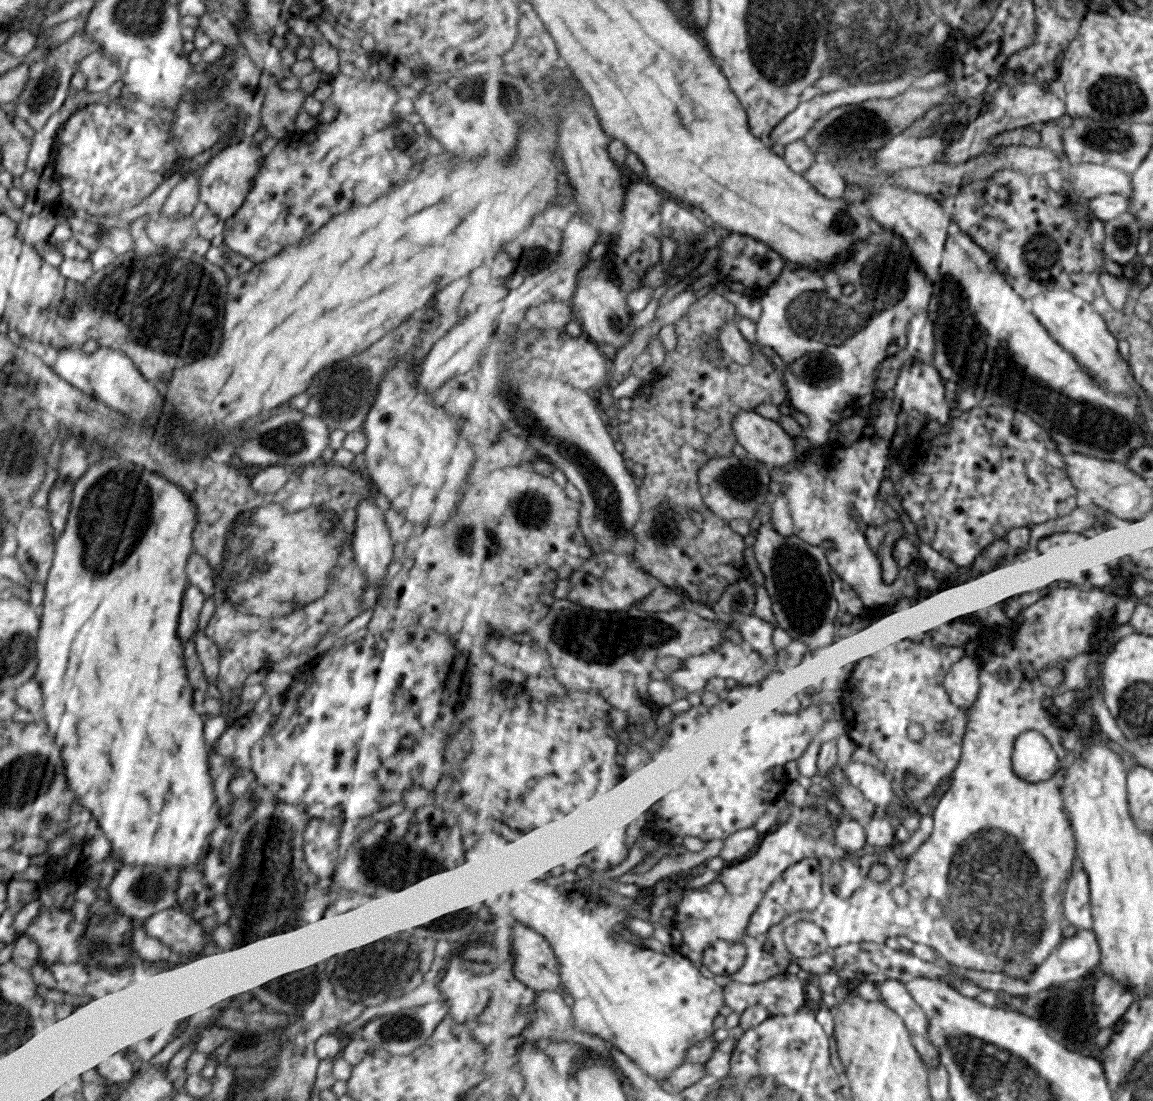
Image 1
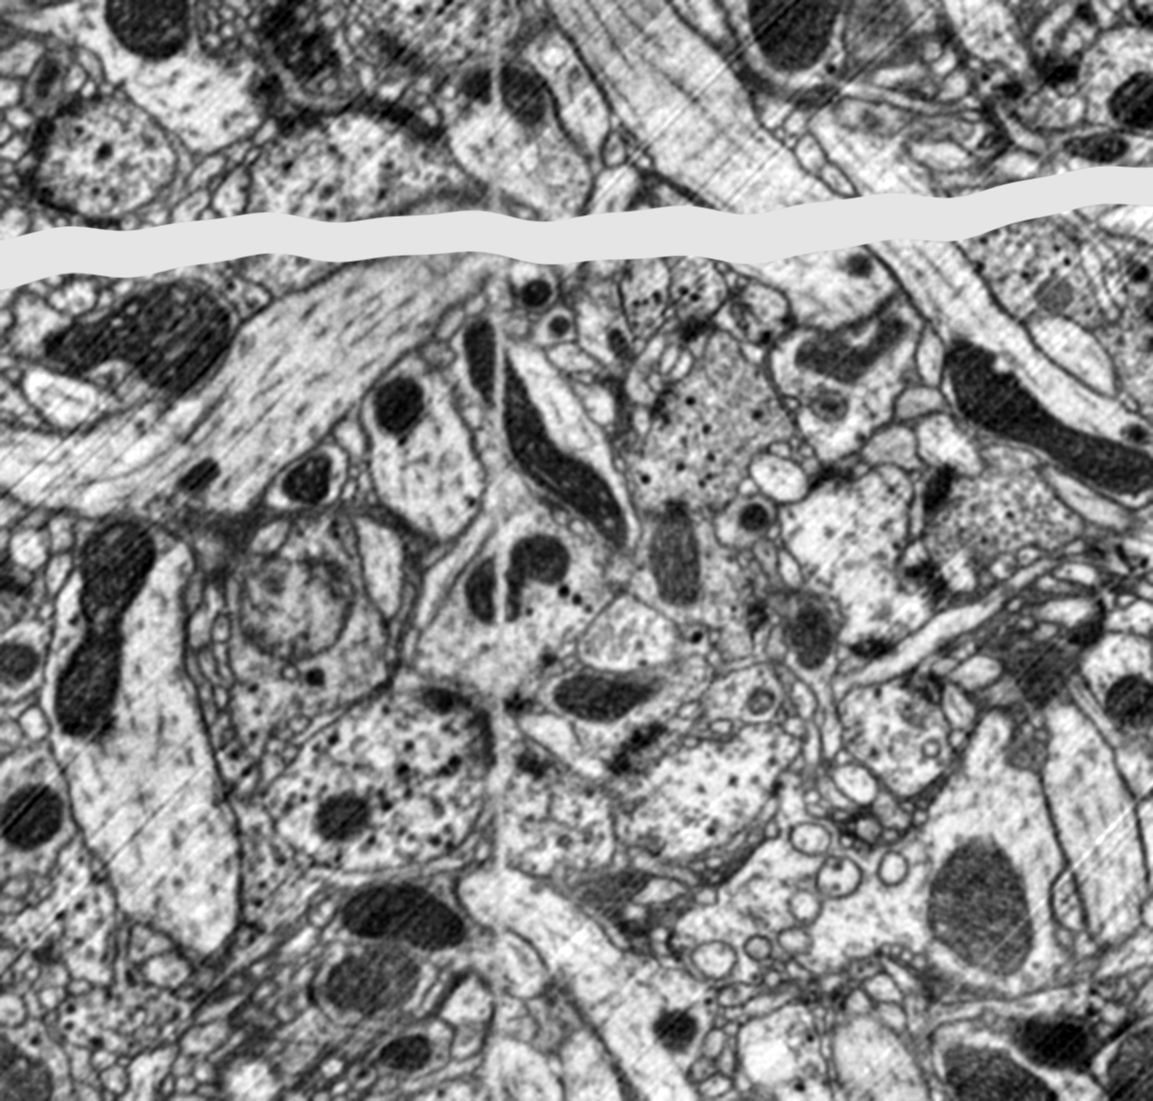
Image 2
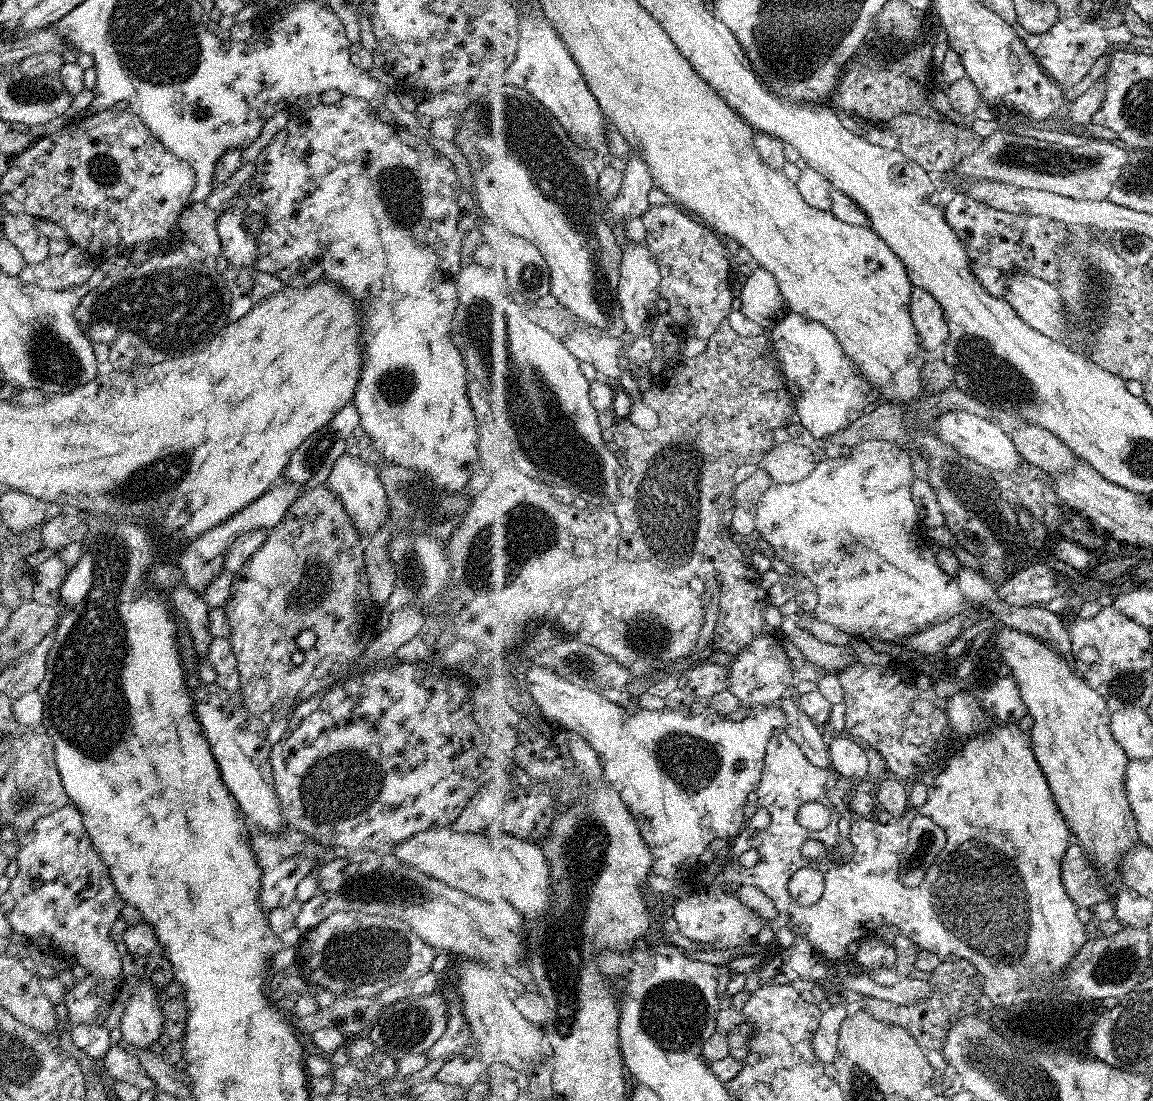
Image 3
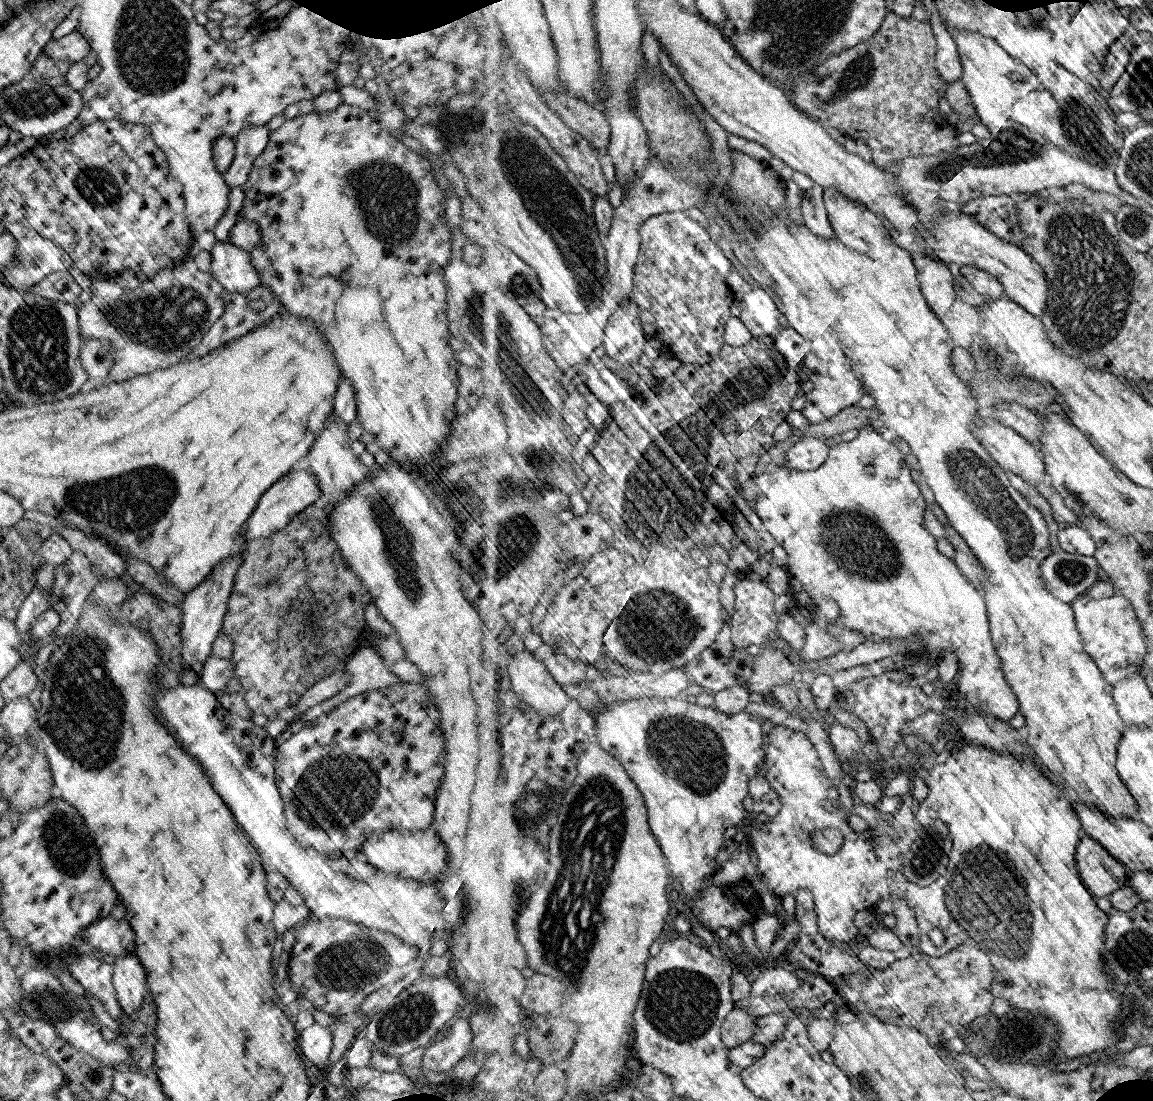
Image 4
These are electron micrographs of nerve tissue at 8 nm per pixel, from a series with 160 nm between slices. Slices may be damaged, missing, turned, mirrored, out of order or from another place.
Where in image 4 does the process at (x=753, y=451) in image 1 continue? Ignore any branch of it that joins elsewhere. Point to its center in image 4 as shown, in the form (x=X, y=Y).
(x=809, y=453)

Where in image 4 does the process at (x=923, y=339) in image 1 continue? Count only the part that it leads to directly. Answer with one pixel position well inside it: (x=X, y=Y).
(x=939, y=284)

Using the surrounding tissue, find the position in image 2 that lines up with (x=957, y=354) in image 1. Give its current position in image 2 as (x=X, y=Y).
(x=968, y=393)

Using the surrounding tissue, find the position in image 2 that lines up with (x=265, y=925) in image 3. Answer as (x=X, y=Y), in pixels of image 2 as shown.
(x=267, y=952)

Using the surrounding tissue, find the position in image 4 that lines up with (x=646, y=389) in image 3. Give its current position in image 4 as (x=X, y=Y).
(x=639, y=399)

